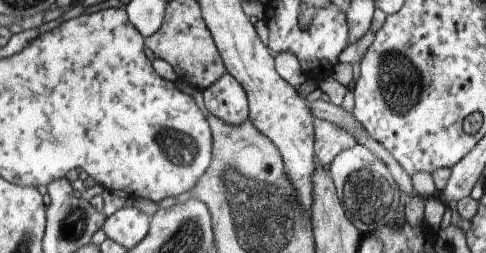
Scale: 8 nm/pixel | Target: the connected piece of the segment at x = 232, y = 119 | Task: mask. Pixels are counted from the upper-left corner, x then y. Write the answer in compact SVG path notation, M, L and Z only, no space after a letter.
M228 72L202 93L204 104L210 114L226 124L239 127L250 120L248 93Z

